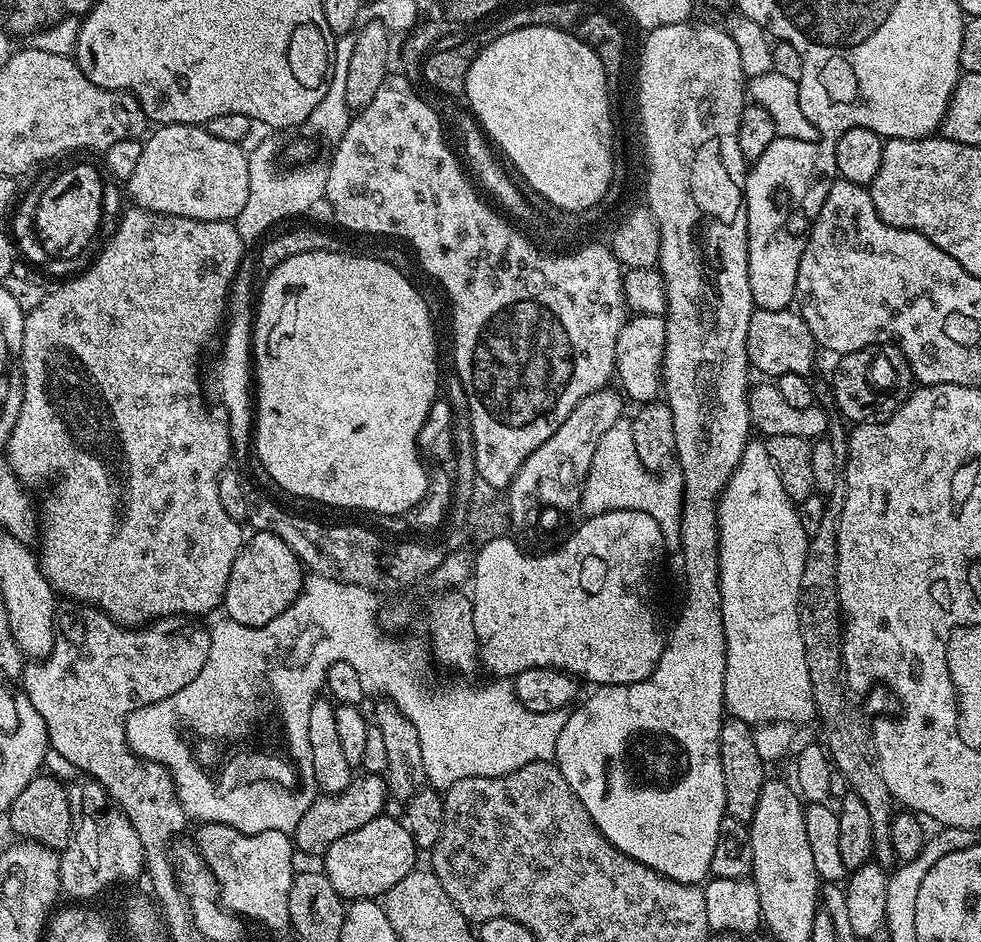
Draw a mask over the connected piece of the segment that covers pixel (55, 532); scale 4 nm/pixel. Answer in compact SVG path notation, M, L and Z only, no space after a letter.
M128 206L124 212L124 217L120 220L120 229L109 238L104 244L104 249L100 252L100 257L85 270L81 276L76 276L73 280L65 282L61 288L56 288L41 304L36 304L33 308L27 309L24 317L24 330L22 332L22 350L20 351L20 379L22 381L22 391L24 401L20 407L20 413L16 419L14 430L8 439L8 465L12 467L13 474L20 479L21 484L40 488L43 484L48 484L51 480L60 480L60 485L49 494L42 504L42 512L48 517L42 520L42 535L39 537L38 559L40 562L40 572L50 582L52 591L61 597L69 596L67 599L81 604L91 604L106 613L109 618L116 621L117 624L125 626L143 626L153 620L160 620L163 616L187 616L189 618L204 618L207 612L212 612L215 608L219 609L224 603L226 586L230 582L230 570L234 566L234 558L238 558L241 548L244 547L246 539L245 533L240 533L241 525L234 518L230 518L226 511L222 510L222 501L218 498L218 478L229 467L228 460L233 459L232 439L228 433L227 423L219 415L208 409L208 404L204 401L204 388L200 385L200 355L204 352L204 347L215 341L221 335L222 325L226 320L228 311L228 293L232 290L232 280L238 274L240 265L245 263L246 245L244 240L238 234L235 223L231 220L195 220L194 218L182 218L181 216L171 216L161 212L151 212L145 208Z

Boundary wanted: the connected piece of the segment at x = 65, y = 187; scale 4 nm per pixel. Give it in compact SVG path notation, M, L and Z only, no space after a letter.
M76 164L56 176L48 189L40 192L40 205L36 211L36 237L48 251L49 257L76 256L92 240L100 228L100 215L104 212L104 184L100 181L99 167Z

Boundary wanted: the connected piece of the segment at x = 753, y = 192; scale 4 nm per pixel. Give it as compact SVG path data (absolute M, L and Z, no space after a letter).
M781 136L762 153L762 158L751 161L744 178L744 197L748 207L748 269L750 294L757 309L782 310L796 300L798 266L806 250L806 242L826 194L830 194L836 175L836 141L791 140Z

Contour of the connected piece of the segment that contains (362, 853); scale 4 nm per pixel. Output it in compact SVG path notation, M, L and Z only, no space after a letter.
M389 814L375 816L366 826L358 826L358 830L350 830L350 834L342 834L333 842L322 857L322 871L330 878L330 886L338 890L345 901L376 900L383 897L390 886L402 882L406 874L416 867L418 849L414 838L410 838L410 830L399 819Z

